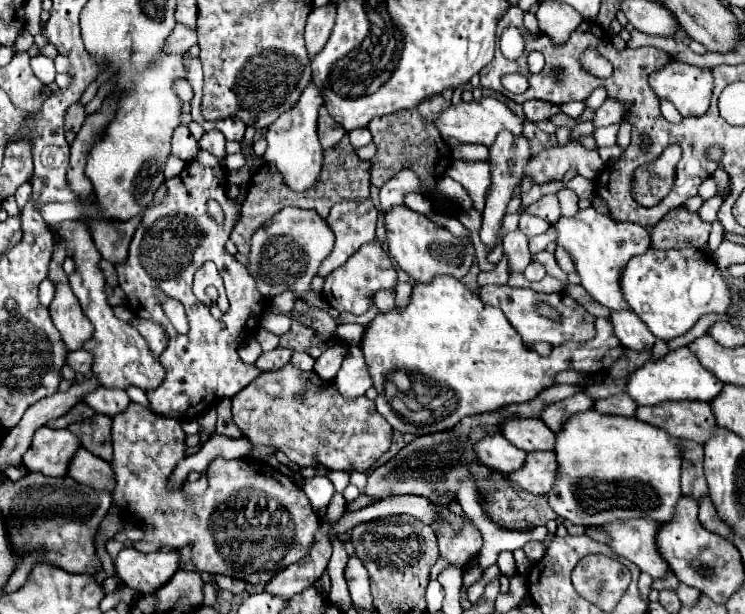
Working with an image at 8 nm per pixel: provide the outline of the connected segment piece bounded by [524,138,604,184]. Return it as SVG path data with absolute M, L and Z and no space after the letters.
M570 138L568 144L556 144L532 156L524 176L532 176L536 184L544 184L548 180L562 178L570 168L576 168L578 174L592 176L594 180L602 172L604 162L598 154L598 148L590 150L578 138Z

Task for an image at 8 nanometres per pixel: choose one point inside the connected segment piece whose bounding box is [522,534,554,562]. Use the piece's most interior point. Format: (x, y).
(534, 550)

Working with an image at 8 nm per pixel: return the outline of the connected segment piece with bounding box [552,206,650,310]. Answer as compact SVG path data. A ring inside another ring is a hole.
M592 206L586 210L578 210L572 218L558 218L552 228L556 230L558 238L556 244L562 246L582 278L582 286L586 292L600 304L608 306L610 310L624 310L628 308L626 300L620 292L620 272L628 258L636 254L644 254L650 248L650 234L646 228L634 222L616 222L606 214L598 214Z

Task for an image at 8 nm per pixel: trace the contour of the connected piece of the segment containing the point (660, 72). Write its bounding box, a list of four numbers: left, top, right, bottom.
[650,62,712,116]

